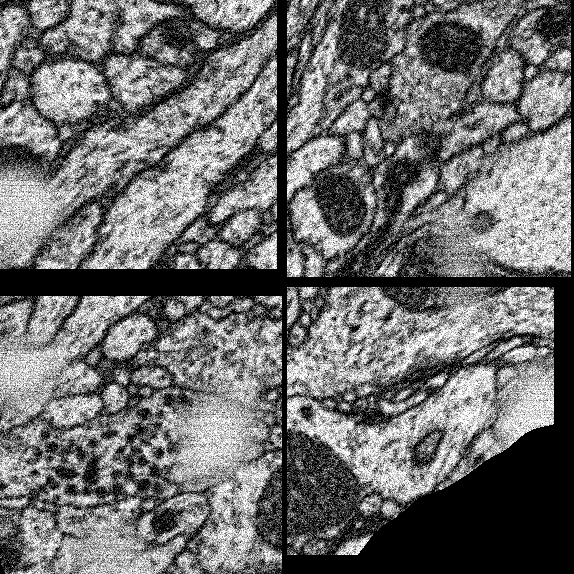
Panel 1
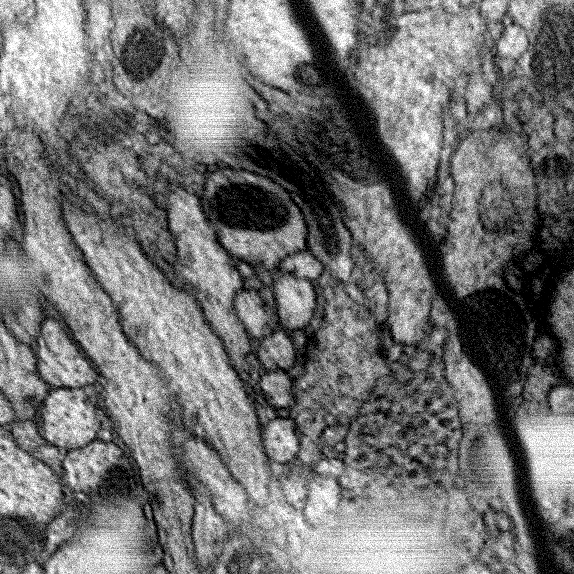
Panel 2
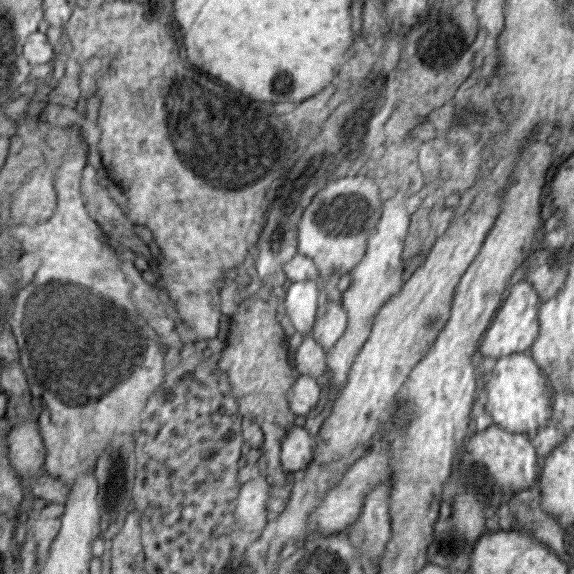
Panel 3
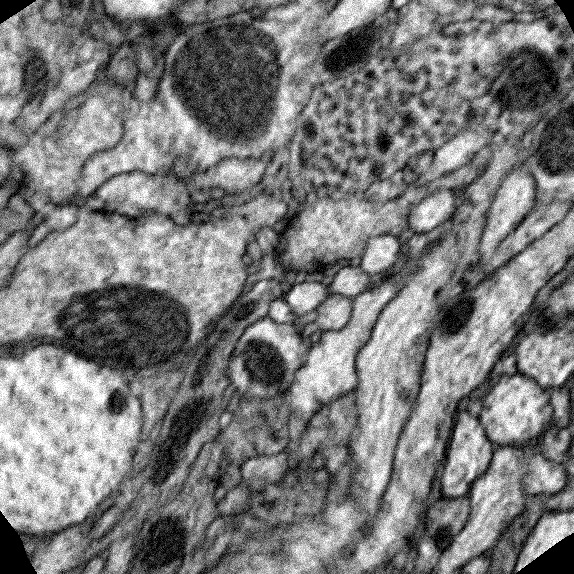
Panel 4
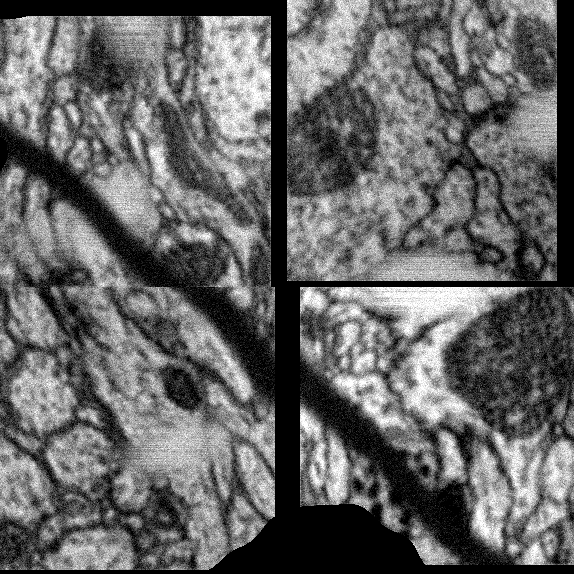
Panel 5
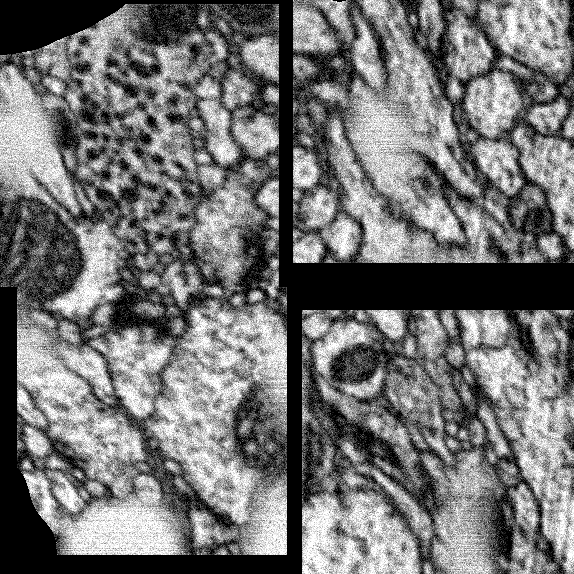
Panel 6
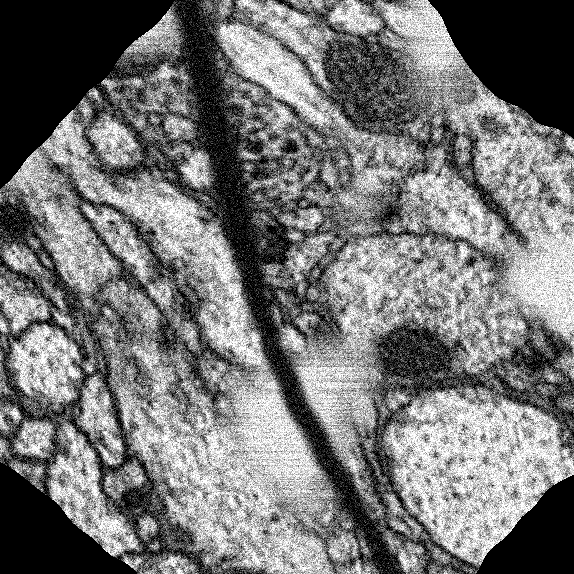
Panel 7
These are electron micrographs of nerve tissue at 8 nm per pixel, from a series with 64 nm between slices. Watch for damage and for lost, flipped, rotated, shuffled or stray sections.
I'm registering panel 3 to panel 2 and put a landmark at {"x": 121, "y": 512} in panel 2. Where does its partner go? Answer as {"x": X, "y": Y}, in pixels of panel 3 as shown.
{"x": 478, "y": 514}

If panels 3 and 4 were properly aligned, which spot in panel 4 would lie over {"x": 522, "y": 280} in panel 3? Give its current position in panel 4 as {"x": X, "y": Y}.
{"x": 442, "y": 493}

